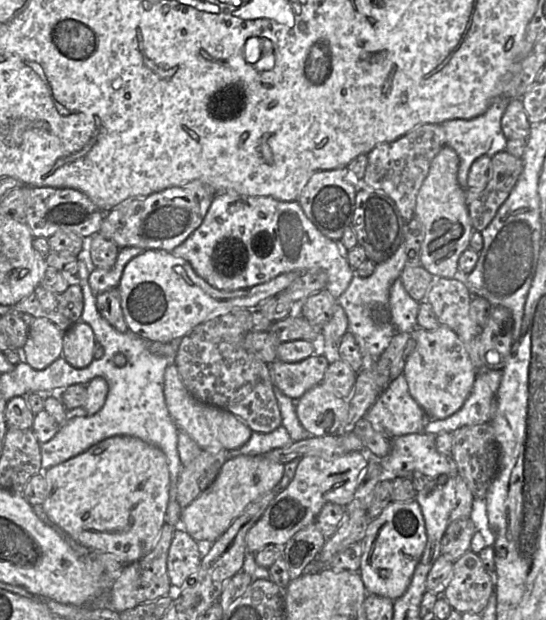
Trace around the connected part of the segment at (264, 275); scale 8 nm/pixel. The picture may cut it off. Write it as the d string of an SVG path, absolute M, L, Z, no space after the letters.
M217 193L198 228L171 253L189 262L194 271L214 288L225 291L250 288L291 271L321 269L326 272L326 289L338 299L355 275L339 242L323 235L295 201L281 201L265 196Z

